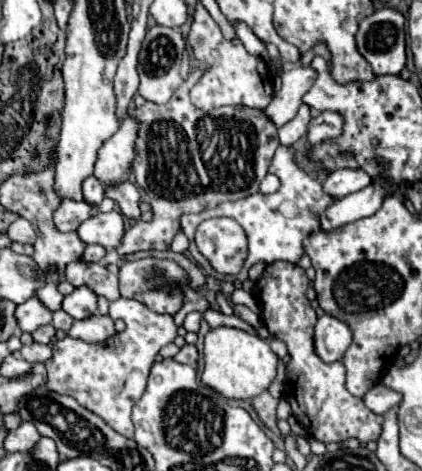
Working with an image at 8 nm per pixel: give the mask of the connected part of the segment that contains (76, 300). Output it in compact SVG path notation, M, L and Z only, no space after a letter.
M86 286L76 288L72 294L64 296L62 310L76 320L84 320L84 318L96 314L96 294L92 290L88 290Z

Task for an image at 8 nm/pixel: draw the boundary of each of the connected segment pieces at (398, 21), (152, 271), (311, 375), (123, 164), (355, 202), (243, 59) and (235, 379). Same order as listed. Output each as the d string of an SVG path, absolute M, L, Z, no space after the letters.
M388 4L360 22L360 30L356 34L358 52L370 62L376 76L400 74L404 70L404 66L406 66L406 32L404 32L404 24L406 24L406 18L402 16L402 12L398 12L396 8L392 8Z
M142 258L134 262L124 262L120 266L120 294L124 298L134 298L146 304L150 310L160 314L176 314L184 302L182 286L188 284L186 272L172 260L158 260L158 258Z
M290 262L268 264L254 286L266 328L274 338L288 346L290 362L286 366L286 398L290 400L292 414L316 440L324 444L346 438L358 438L360 442L376 440L382 432L382 416L372 414L364 406L362 398L356 398L346 390L346 370L342 362L326 364L314 352L312 332L316 324L316 312L306 298L306 288L306 272Z
M128 116L120 130L104 142L104 146L98 150L98 160L94 166L94 176L106 186L118 186L120 182L128 180L134 160L134 140L138 132L136 118Z
M372 182L370 186L366 186L354 194L334 200L320 214L320 230L336 230L358 218L372 216L374 212L378 212L384 198L386 198L386 190L380 186L380 182Z
M200 2L196 4L192 16L188 44L192 46L196 60L200 60L206 66L202 78L190 90L190 100L196 108L212 110L220 106L248 106L248 108L264 110L268 106L274 88L272 88L272 74L268 70L266 60L262 60L260 56L252 56L238 38L234 40L224 38L218 22L208 14L208 10Z
M218 326L212 328L204 338L204 372L200 378L224 398L248 400L270 386L276 376L276 364L278 358L266 340L238 328Z

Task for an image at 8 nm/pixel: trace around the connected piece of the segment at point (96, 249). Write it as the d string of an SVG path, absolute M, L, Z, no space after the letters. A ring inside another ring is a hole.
M92 244L92 246L86 246L82 260L84 260L84 262L100 262L100 260L104 258L104 254L106 254L106 250L104 250L102 246Z

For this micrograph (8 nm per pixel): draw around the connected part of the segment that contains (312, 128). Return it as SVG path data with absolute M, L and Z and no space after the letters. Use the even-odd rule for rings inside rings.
M322 112L320 116L308 122L308 142L320 144L324 140L332 140L342 134L342 116L336 112Z

